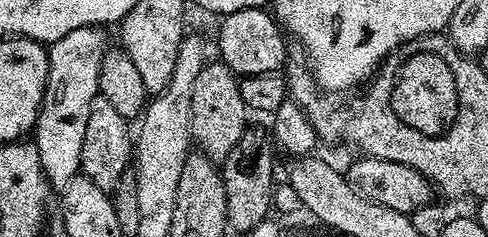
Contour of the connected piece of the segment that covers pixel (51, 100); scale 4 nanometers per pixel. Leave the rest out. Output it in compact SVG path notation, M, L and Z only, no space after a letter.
M99 26L79 27L66 33L66 37L48 47L48 80L44 100L40 106L40 115L36 119L34 142L38 149L40 164L44 167L44 176L56 189L63 189L74 176L81 174L82 137L86 137L86 121L90 121L92 102L100 95L100 71L106 59L104 35L100 31L103 30Z

